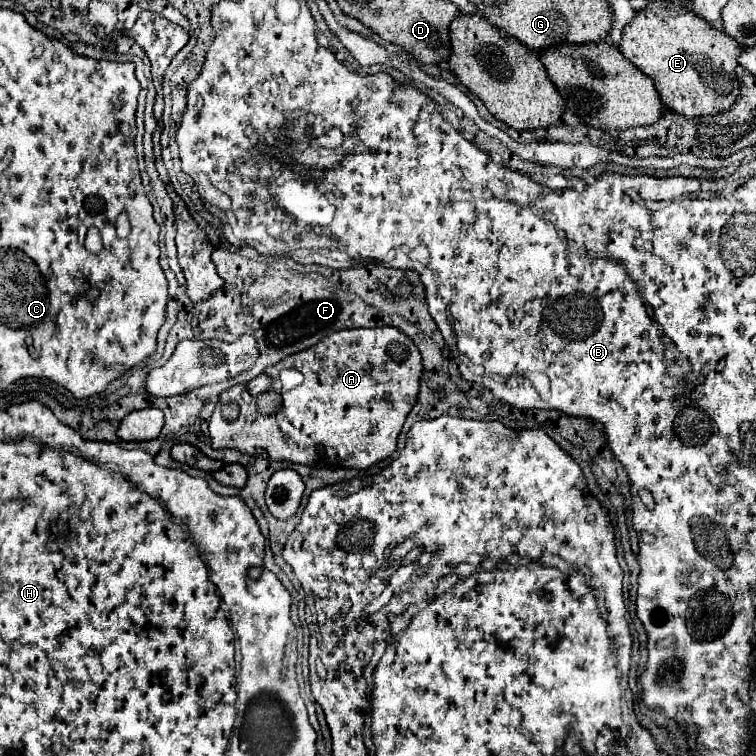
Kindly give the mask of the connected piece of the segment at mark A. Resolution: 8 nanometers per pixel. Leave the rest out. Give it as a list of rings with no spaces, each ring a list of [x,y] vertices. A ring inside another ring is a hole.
[[[395,327],[335,331],[317,345],[265,369],[253,381],[225,389],[209,419],[211,445],[213,449],[237,449],[249,455],[267,455],[273,461],[291,461],[311,467],[367,469],[397,449],[401,427],[417,401],[421,371],[419,349]],[[281,365],[293,365],[305,377],[299,387],[287,393],[281,393]]]

